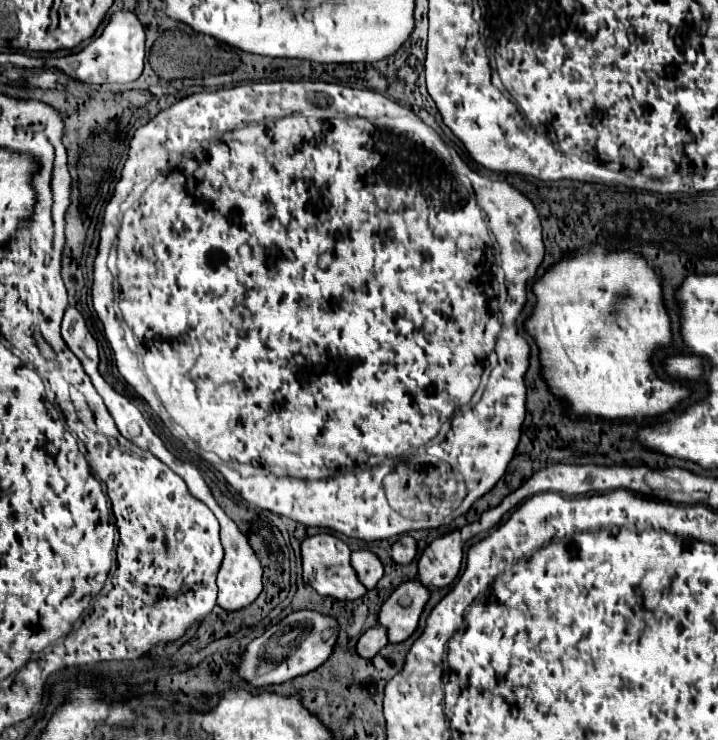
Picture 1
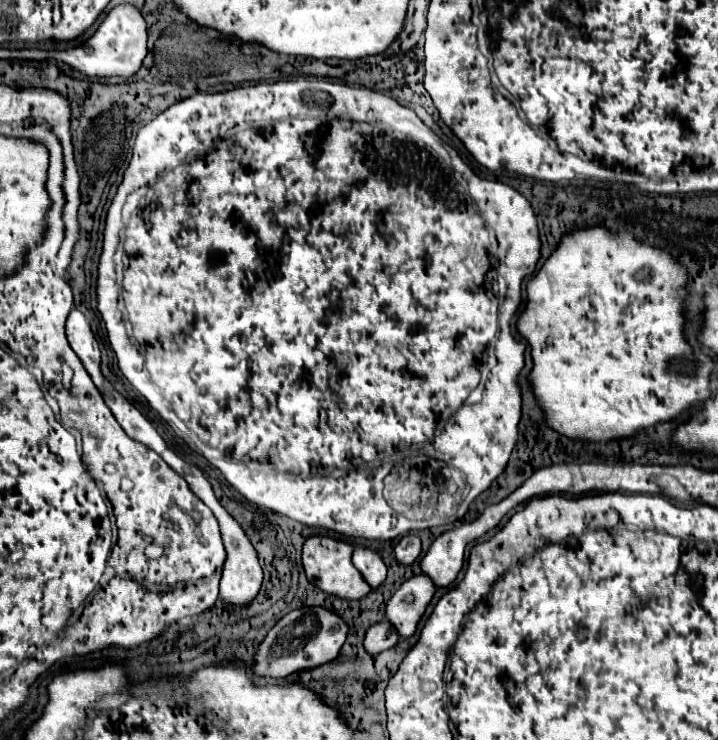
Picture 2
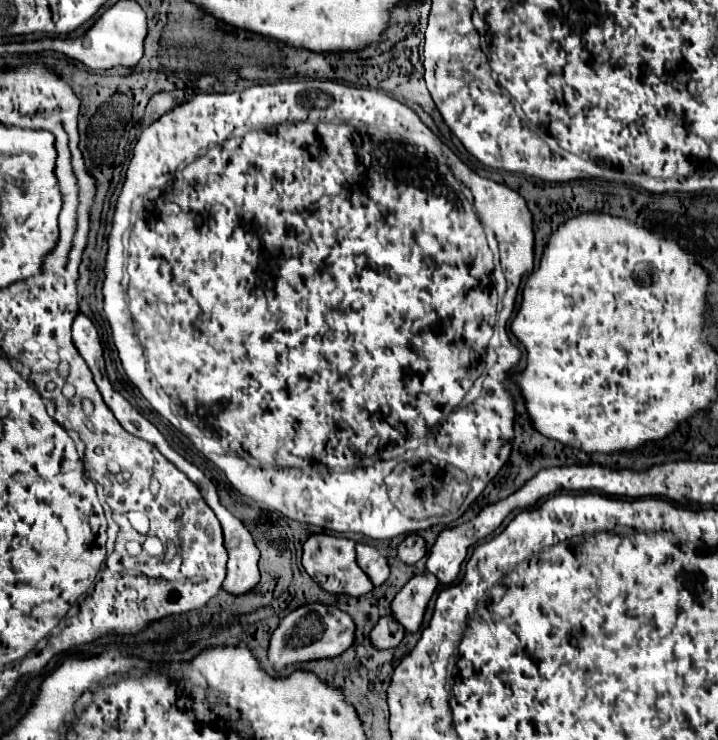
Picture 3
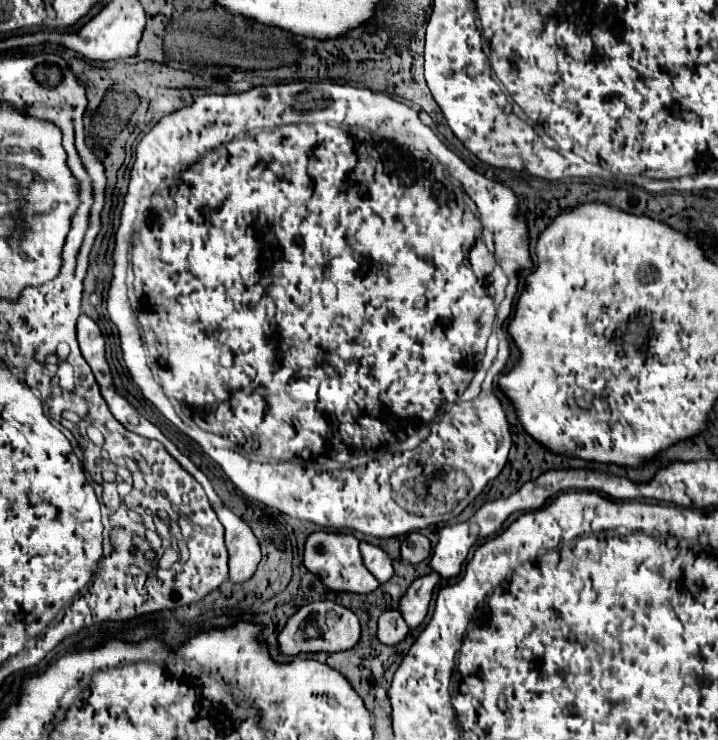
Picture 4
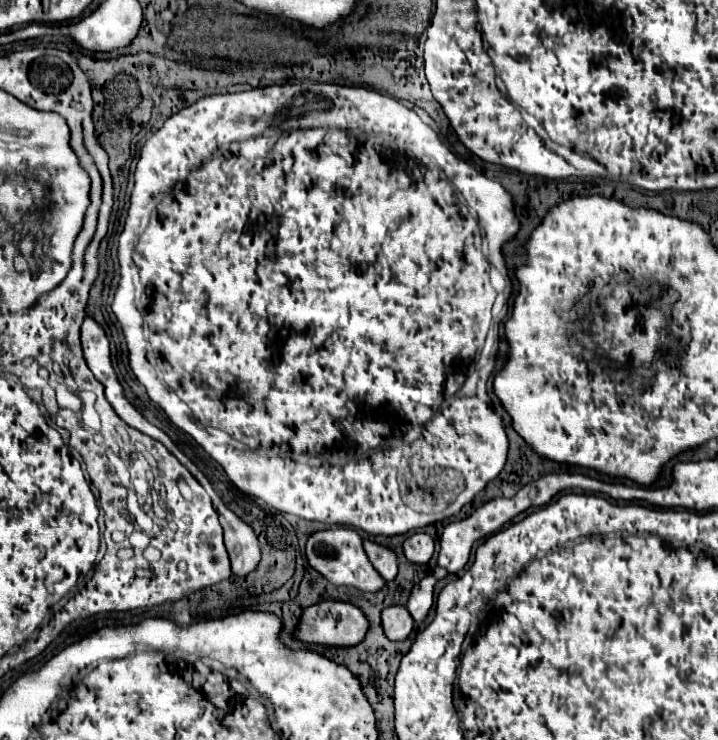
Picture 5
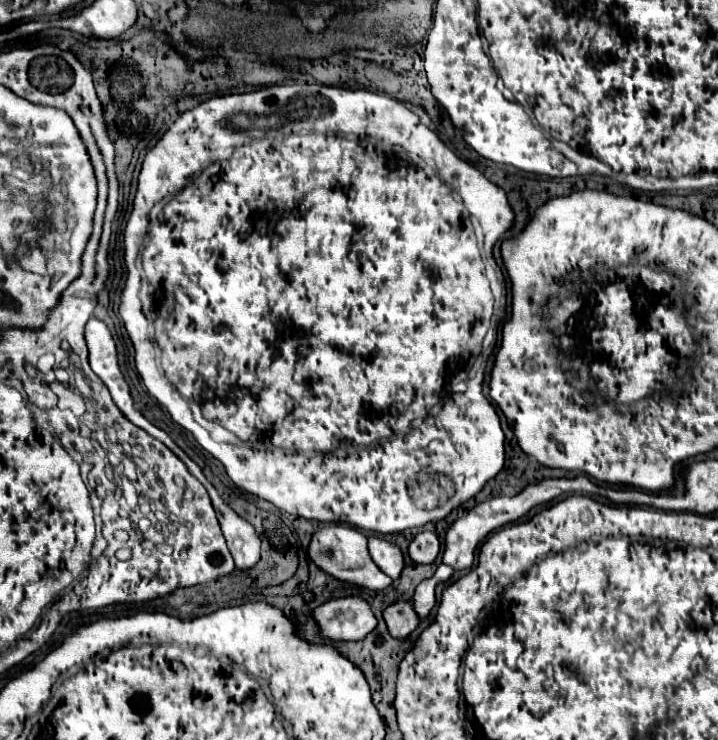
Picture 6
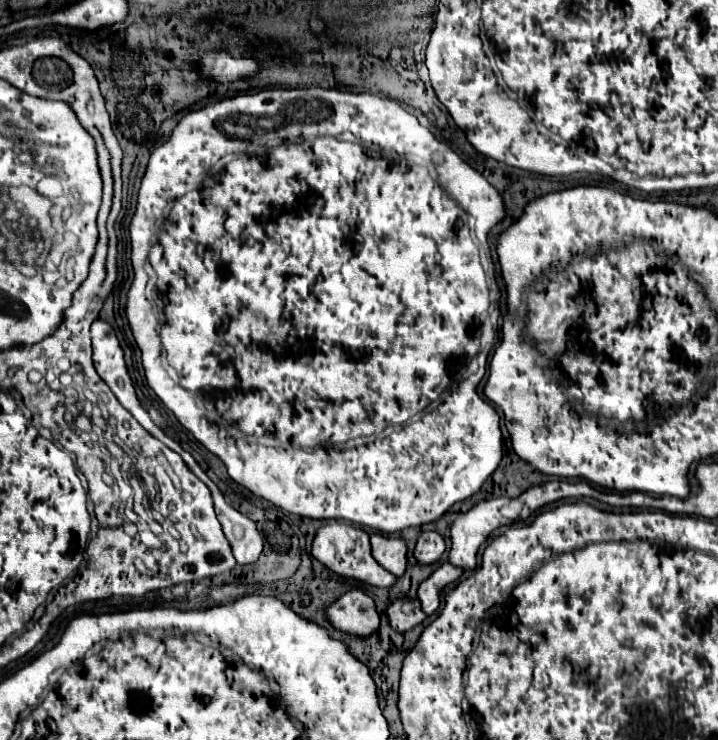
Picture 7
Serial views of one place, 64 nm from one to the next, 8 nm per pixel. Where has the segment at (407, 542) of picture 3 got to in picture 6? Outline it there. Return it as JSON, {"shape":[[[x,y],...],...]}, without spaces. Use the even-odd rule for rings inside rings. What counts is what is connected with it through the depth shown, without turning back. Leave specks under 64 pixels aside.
{"shape":[[[434,532],[418,534],[408,548],[408,554],[418,564],[432,564],[440,552],[440,540]]]}

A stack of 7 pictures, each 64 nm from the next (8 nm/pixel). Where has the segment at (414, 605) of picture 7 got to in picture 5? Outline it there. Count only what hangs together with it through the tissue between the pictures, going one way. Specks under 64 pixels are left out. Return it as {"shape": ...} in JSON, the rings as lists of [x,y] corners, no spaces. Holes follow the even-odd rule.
{"shape":[[[388,606],[382,610],[382,626],[390,640],[406,640],[414,628],[414,618],[406,606]]]}

